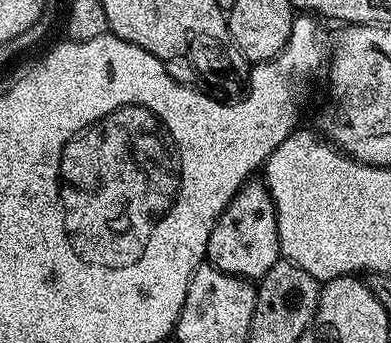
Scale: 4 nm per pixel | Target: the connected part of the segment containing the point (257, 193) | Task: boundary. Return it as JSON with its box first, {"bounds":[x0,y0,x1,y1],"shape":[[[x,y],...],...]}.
{"bounds":[205,180,281,280],"shape":[[[251,180],[238,189],[220,220],[216,220],[212,236],[208,236],[205,261],[225,274],[257,280],[272,268],[272,264],[280,261],[281,253],[272,196],[261,181]]]}

